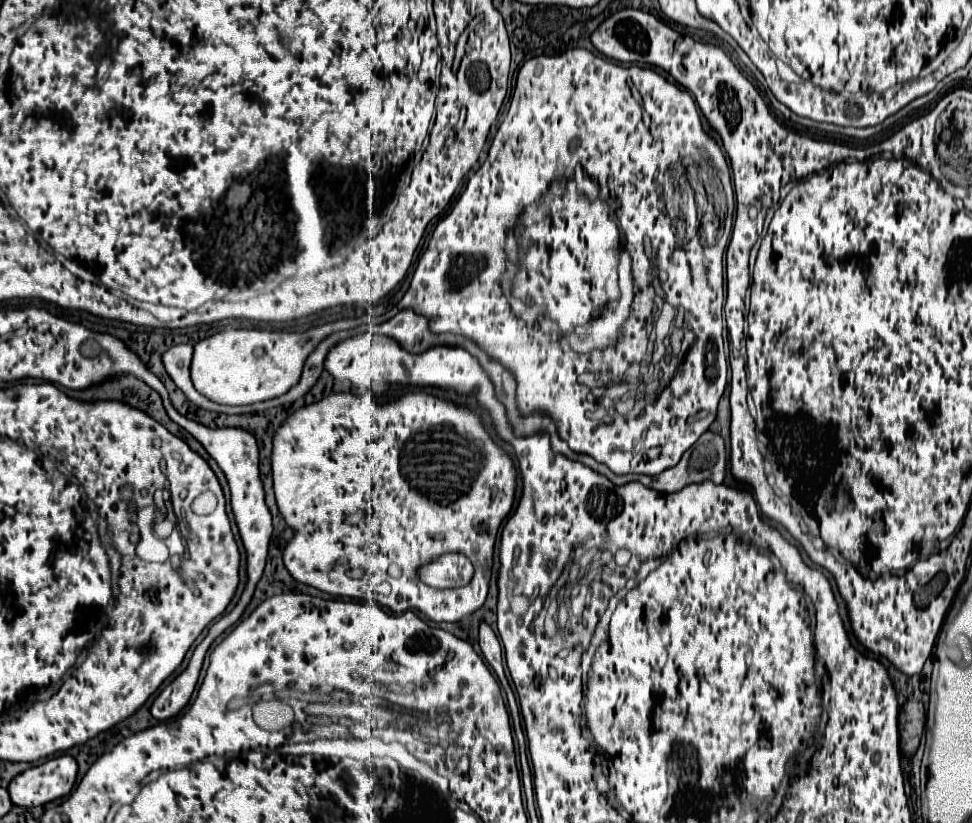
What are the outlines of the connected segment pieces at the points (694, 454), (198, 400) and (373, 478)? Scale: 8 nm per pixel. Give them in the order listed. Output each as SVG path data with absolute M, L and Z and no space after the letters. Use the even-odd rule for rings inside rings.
M708 430L698 438L698 442L688 452L684 452L682 460L674 468L668 468L668 470L660 472L658 476L644 476L644 474L622 474L622 476L618 476L618 474L614 474L610 480L618 486L632 482L632 480L638 480L646 486L654 486L658 482L658 492L678 492L684 486L696 484L696 482L702 482L702 480L712 480L714 484L722 484L722 480L726 476L726 464L728 464L726 460L728 460L726 458L726 444L724 444L722 436Z
M178 344L172 346L166 354L164 354L164 366L166 372L170 374L170 378L176 382L176 386L186 394L186 398L190 402L194 402L196 406L204 408L204 410L214 410L214 412L222 412L222 404L216 404L208 398L204 398L192 384L190 380L190 358L192 358L192 344Z
M336 392L330 394L318 402L312 402L294 414L290 414L282 426L274 432L272 438L272 482L274 482L274 494L276 494L276 506L284 522L294 530L294 538L284 546L282 560L290 576L306 586L318 588L322 592L335 597L357 599L365 602L376 602L380 606L390 608L396 614L414 610L418 614L428 616L432 622L458 622L464 616L470 616L482 604L488 596L488 582L492 578L492 566L494 566L494 546L498 538L498 530L504 522L504 518L510 514L514 496L516 496L516 468L512 458L496 446L492 436L482 424L482 418L476 408L466 408L460 404L454 404L444 398L434 398L428 392L406 392L396 400L390 402L378 402L374 394L358 396L350 392ZM444 552L462 552L468 556L468 560L474 566L474 576L464 588L448 588L448 590L436 590L436 588L424 588L426 584L420 582L418 568L424 564L430 564Z

